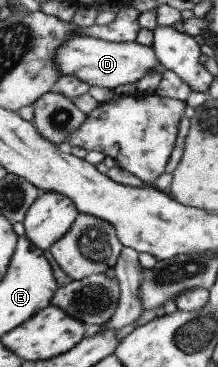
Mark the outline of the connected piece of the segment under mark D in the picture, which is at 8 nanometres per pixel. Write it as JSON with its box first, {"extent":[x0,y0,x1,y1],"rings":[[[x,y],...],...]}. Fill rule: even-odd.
{"extent":[55,36,165,91],"rings":[[[76,36],[67,43],[64,43],[58,49],[55,61],[61,68],[62,75],[76,75],[83,81],[89,82],[92,86],[106,87],[112,91],[113,88],[118,88],[120,84],[134,84],[141,81],[146,75],[154,71],[162,70],[164,74],[165,69],[161,60],[158,58],[157,52],[153,45],[145,46],[138,44],[138,42],[112,42],[106,39],[91,38],[90,36]]]}

